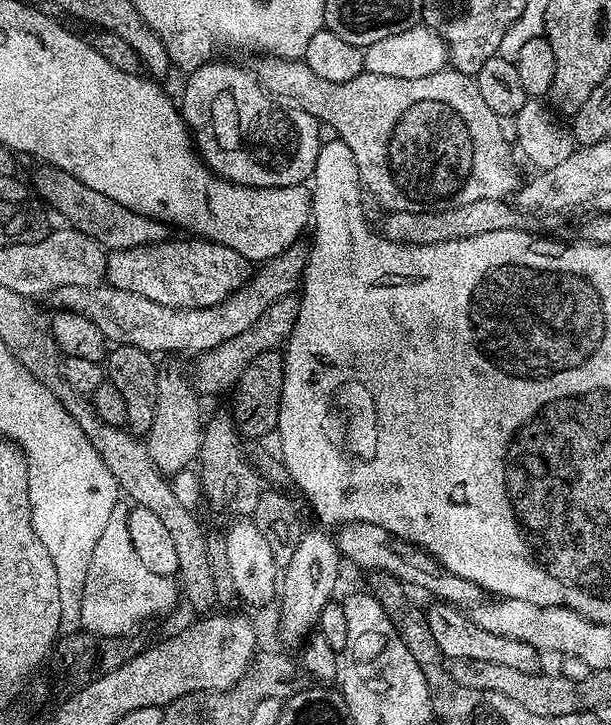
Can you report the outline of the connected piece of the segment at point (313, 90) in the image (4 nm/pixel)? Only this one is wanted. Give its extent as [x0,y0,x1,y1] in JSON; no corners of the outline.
[254,55,522,212]

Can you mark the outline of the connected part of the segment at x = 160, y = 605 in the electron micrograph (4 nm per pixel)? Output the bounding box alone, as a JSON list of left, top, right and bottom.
[80,502,178,636]

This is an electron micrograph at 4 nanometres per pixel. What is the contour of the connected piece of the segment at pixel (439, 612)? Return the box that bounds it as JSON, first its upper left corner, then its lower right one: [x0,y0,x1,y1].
[423,602,540,674]

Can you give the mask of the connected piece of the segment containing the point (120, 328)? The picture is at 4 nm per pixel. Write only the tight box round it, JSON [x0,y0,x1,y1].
[54,243,308,354]

